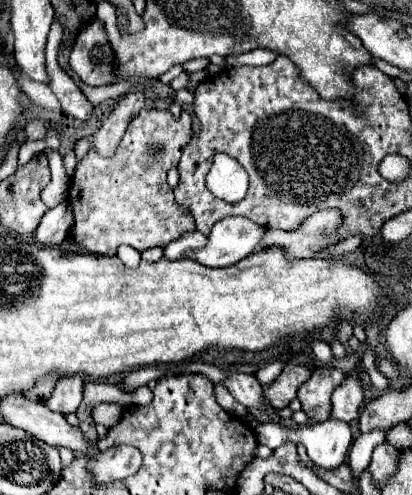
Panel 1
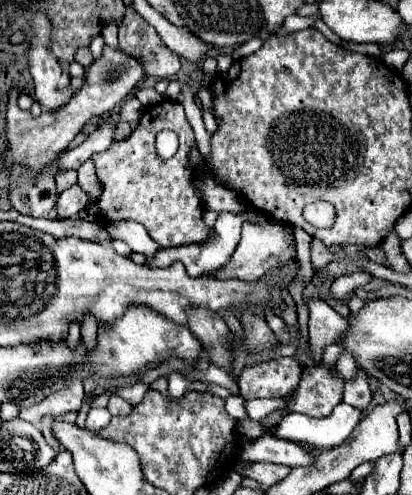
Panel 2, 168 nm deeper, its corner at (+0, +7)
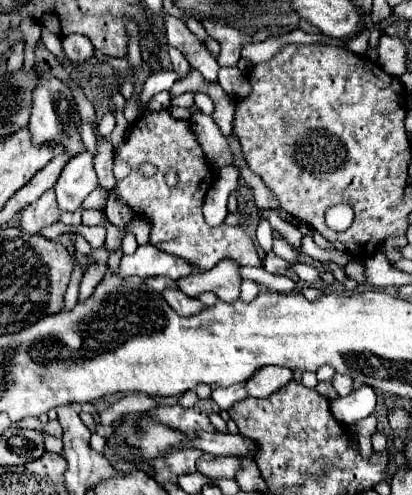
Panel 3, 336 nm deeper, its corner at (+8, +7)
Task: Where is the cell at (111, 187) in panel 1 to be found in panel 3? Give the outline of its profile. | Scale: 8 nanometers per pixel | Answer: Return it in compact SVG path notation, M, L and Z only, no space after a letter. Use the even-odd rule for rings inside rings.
M166 109L142 115L132 127L128 139L114 151L114 159L120 159L132 167L128 177L116 181L114 191L132 209L132 213L142 215L150 221L150 243L154 247L176 257L186 257L186 261L192 261L192 265L198 265L202 271L210 269L224 257L232 257L234 261L240 261L240 265L260 265L256 247L242 227L230 227L224 223L218 227L208 227L204 223L202 203L208 187L212 185L212 173L188 121L174 119ZM142 161L154 163L158 169L156 175L146 181L142 181L142 177L136 173L136 165L140 165ZM168 169L174 169L178 173L176 187L168 187L164 181L164 173Z

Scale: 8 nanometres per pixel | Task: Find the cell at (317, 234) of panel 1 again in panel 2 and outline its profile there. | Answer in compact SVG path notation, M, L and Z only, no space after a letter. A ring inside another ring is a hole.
M272 221L266 223L264 227L248 223L242 229L240 245L232 253L230 261L220 271L216 271L216 277L220 277L220 279L236 277L236 279L242 279L242 281L256 281L256 279L264 277L268 271L276 271L276 265L282 265L282 263L286 263L294 257L296 257L296 249L292 245L292 237L290 237L288 231L274 225Z

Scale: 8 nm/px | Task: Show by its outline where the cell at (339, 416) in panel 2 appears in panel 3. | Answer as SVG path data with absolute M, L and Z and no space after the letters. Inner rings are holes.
M360 387L346 397L338 397L330 401L330 411L336 421L350 425L368 415L372 415L376 407L376 393L372 387Z

